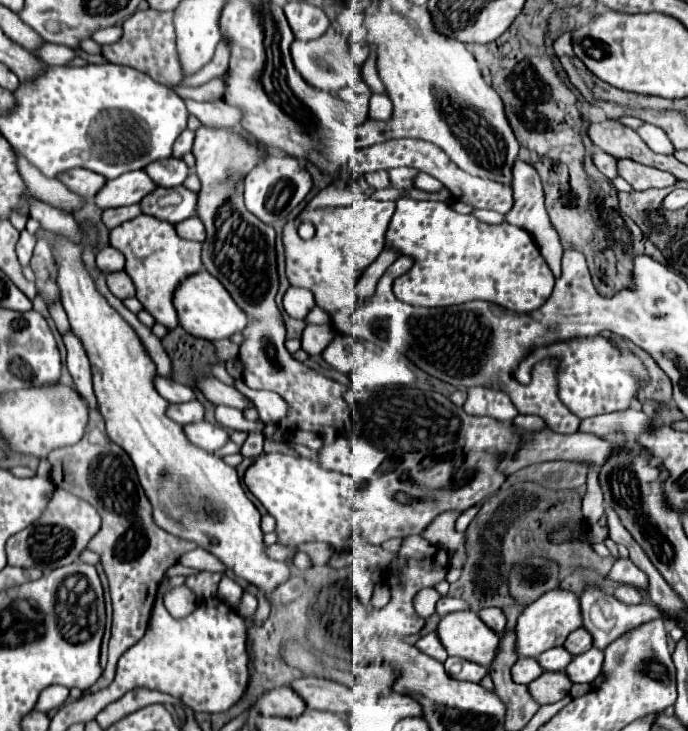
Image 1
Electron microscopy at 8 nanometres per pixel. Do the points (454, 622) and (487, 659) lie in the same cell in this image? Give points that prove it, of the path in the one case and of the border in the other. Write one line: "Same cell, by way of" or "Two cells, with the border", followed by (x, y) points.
Same cell, by way of (479, 650)

